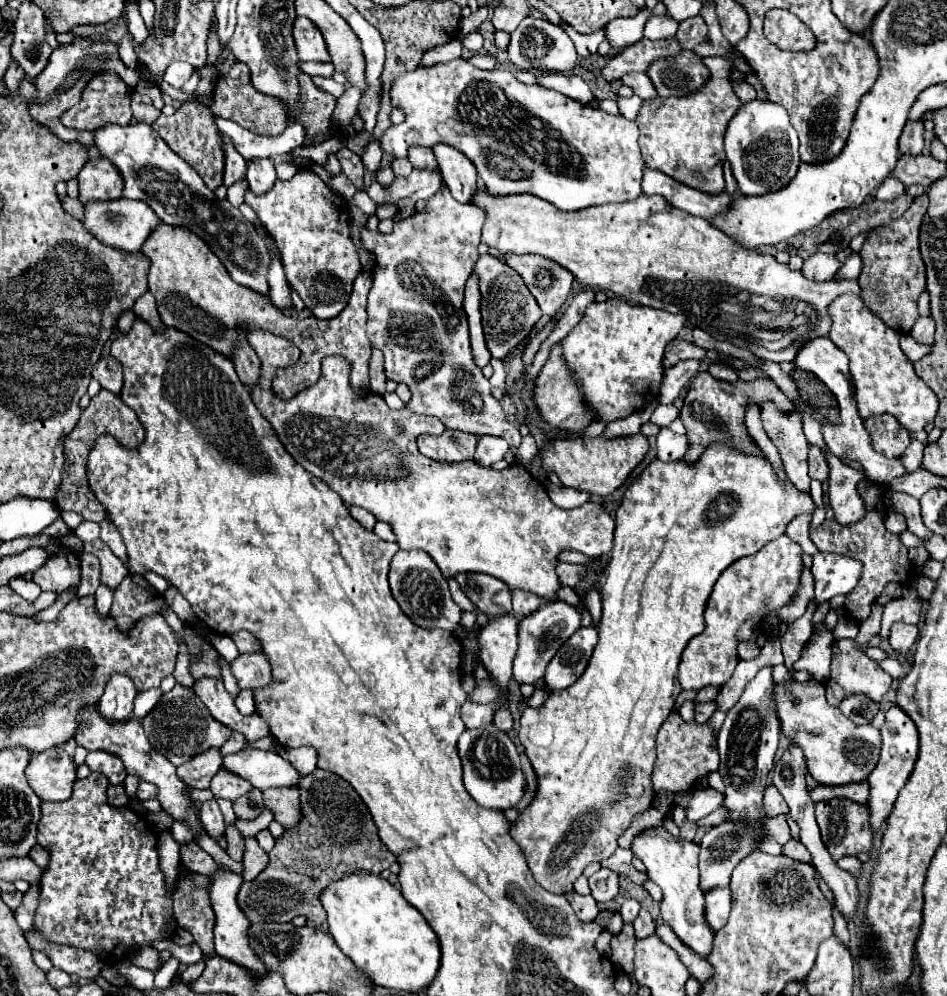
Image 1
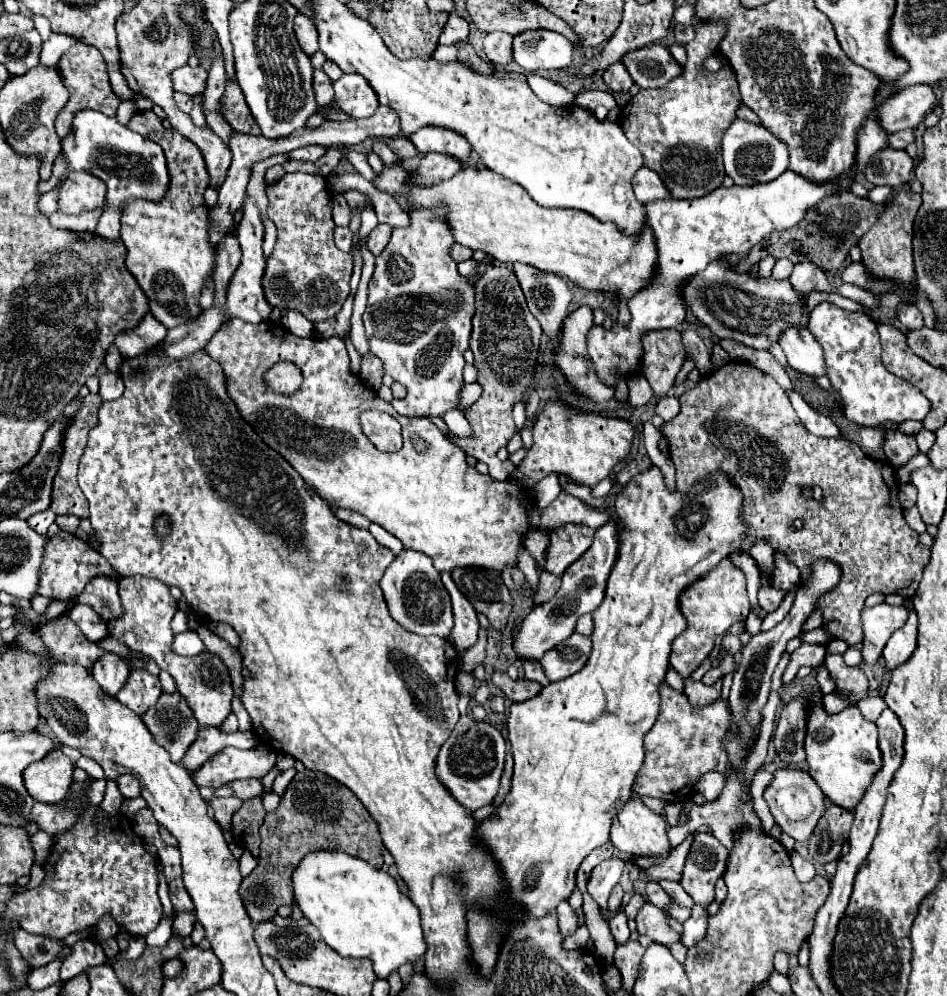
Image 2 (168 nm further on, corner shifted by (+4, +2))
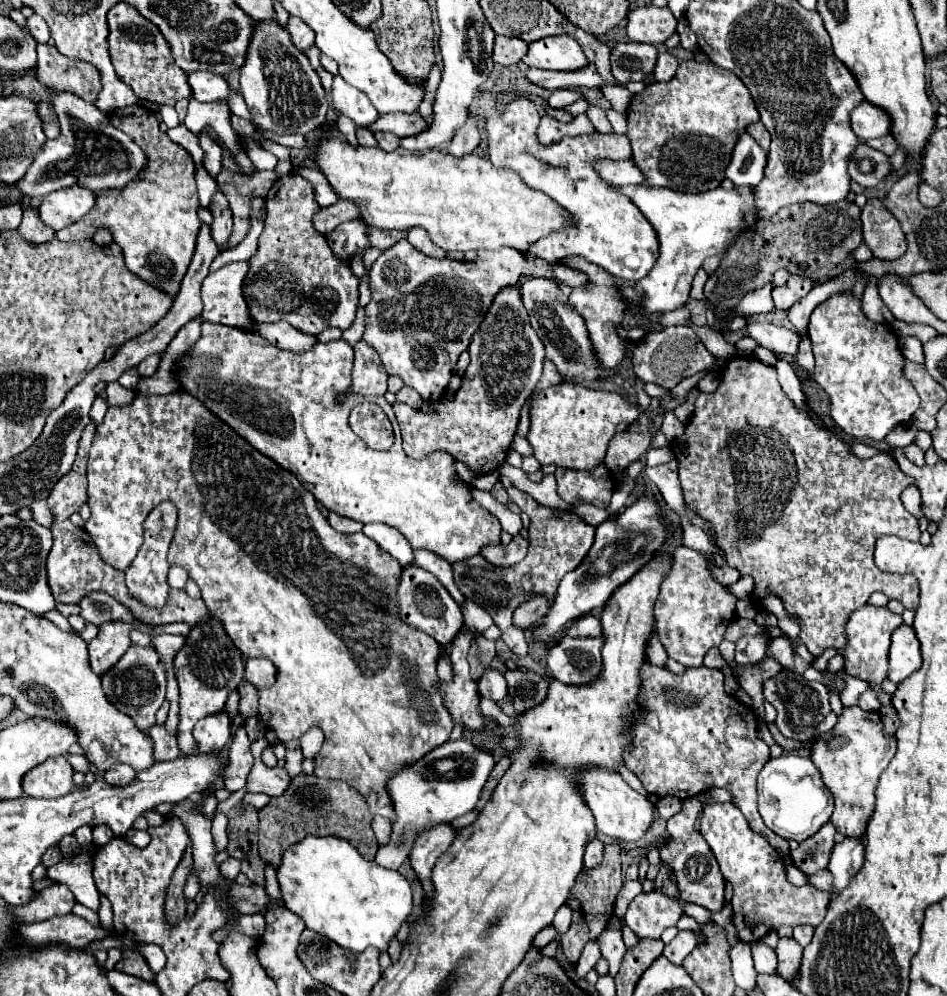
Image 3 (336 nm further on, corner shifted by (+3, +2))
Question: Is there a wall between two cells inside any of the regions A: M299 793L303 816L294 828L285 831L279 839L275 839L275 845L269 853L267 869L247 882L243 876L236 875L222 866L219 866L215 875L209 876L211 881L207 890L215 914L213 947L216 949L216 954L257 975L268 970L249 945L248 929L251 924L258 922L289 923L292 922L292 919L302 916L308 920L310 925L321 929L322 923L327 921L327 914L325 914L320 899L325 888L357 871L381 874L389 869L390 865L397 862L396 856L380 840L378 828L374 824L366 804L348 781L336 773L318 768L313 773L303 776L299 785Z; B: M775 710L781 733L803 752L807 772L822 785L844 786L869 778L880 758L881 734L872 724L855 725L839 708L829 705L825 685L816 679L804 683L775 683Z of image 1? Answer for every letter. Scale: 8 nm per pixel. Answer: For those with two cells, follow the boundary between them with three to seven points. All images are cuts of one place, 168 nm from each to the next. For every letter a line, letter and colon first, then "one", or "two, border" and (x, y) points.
A: two, border (244, 882), (239, 886), (236, 902), (250, 924)
B: one

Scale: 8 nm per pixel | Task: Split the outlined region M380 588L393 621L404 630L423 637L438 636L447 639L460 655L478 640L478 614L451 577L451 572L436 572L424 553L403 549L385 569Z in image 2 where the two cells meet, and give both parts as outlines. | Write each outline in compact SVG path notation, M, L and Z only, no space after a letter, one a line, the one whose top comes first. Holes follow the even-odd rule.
M405 548L395 556L380 581L387 611L393 621L412 634L447 639L454 626L453 607L440 575L432 560L420 551Z
M442 572L440 577L445 589L448 590L453 607L454 626L447 641L461 655L475 645L476 640L478 640L481 629L477 616L479 613L455 585L451 572Z

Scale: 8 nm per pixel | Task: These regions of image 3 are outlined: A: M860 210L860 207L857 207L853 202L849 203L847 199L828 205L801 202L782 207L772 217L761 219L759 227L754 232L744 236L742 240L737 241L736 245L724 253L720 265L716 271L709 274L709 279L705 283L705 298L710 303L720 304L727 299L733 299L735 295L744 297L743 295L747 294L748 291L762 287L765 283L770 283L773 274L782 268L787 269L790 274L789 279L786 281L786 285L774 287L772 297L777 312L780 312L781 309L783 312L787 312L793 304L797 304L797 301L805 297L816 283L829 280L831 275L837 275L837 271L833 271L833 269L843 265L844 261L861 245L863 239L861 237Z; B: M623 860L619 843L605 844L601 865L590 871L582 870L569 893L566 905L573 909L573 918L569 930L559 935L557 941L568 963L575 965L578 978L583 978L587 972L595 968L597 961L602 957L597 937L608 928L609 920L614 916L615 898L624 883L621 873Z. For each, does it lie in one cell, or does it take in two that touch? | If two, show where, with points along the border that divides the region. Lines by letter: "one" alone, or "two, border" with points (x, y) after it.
A: two, border (790, 274), (799, 273), (811, 276), (817, 282)
B: two, border (596, 940), (591, 939), (584, 945), (575, 965)

